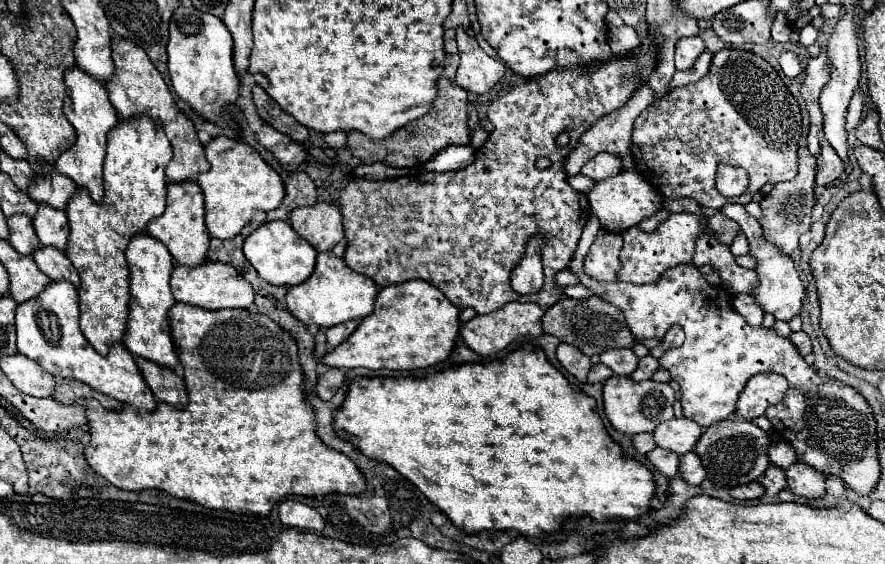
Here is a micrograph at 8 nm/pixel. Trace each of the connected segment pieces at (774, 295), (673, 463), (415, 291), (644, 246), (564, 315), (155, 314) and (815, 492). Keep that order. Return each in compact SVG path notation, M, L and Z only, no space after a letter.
M729 203L725 205L725 209L721 209L723 213L727 213L729 219L737 221L741 225L741 231L747 235L749 239L749 245L751 245L751 255L757 259L757 267L755 271L759 273L759 287L757 287L757 293L755 293L755 299L757 303L763 307L765 313L771 313L775 319L783 319L783 321L789 321L791 317L799 315L799 311L803 309L803 297L805 297L805 287L803 287L803 281L799 279L799 273L795 269L795 263L789 255L783 255L773 243L765 241L763 239L763 231L761 231L761 225L755 217L751 217L743 205L737 205L737 203Z
M657 447L657 449L649 451L647 457L665 477L671 479L677 475L677 471L679 471L679 455L677 453L669 453L669 449Z
M421 279L389 285L377 295L375 313L365 317L355 333L351 333L349 339L345 339L337 349L329 351L323 357L323 363L339 369L423 369L449 357L449 353L455 349L459 331L459 309L437 287Z
M677 213L663 221L655 231L645 233L639 225L629 227L623 231L623 249L621 249L621 271L619 279L629 283L653 283L659 279L659 275L675 265L691 263L695 255L695 239L701 233L703 223L701 217L691 217L689 213Z
M561 297L557 305L551 305L545 315L541 317L543 331L557 337L563 343L575 345L581 349L585 355L595 355L601 353L603 349L619 349L619 347L633 347L635 339L621 317L621 311L599 297L589 297L589 299L571 299L571 297Z
M137 235L131 239L127 247L127 261L131 271L131 301L129 301L129 321L123 345L135 357L149 359L161 367L177 369L179 357L175 351L175 343L171 337L171 327L167 321L169 309L175 305L175 297L171 293L171 273L175 261L171 253L157 239L149 235Z
M797 461L785 473L789 489L799 497L821 497L825 493L825 477L817 469Z

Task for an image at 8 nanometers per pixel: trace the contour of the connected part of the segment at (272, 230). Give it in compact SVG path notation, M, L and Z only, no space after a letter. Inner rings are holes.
M269 221L263 223L257 231L253 231L243 245L243 253L249 259L249 263L257 269L257 273L273 285L299 285L303 281L309 279L309 275L315 269L315 259L317 259L317 251L305 241L301 239L293 227L285 221Z

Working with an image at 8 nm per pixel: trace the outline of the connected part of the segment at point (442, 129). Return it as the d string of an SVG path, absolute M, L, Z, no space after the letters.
M449 55L443 73L437 81L437 97L431 103L431 109L423 117L409 121L405 127L397 129L385 139L377 141L361 131L349 131L347 147L351 149L351 153L359 157L363 163L385 161L391 167L419 167L431 161L447 145L468 145L471 137L467 125L467 91L455 83L455 71L457 71L457 55Z

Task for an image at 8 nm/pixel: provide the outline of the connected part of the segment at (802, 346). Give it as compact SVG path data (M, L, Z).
M799 331L799 333L791 333L789 339L791 339L791 343L797 347L797 351L799 351L803 357L811 353L811 339L809 339L803 331Z

